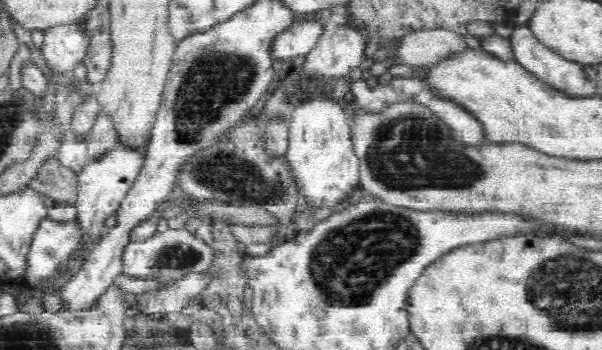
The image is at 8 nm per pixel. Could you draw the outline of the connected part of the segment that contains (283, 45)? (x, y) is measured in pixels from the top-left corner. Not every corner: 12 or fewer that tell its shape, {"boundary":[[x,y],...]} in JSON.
{"boundary":[[289,24],[273,43],[274,59],[307,55],[325,26]]}

